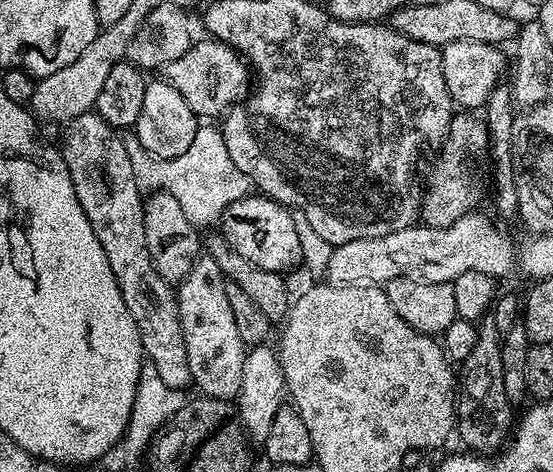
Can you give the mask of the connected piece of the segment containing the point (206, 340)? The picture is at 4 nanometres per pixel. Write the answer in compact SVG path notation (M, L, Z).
M201 257L192 266L188 276L175 288L178 317L182 321L182 337L186 337L186 358L190 361L192 382L197 388L201 387L200 391L205 396L223 401L235 400L240 394L242 365L246 354L242 337L238 337L238 328L234 322L234 313L230 309L230 300L226 297L228 282L216 261Z

